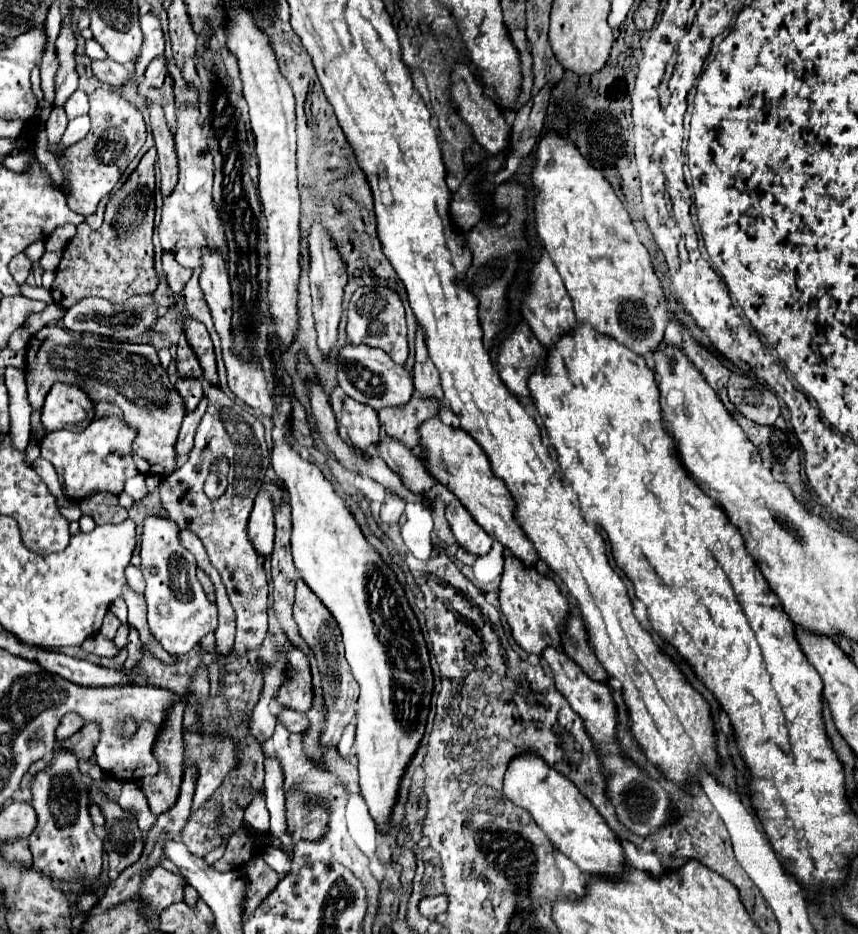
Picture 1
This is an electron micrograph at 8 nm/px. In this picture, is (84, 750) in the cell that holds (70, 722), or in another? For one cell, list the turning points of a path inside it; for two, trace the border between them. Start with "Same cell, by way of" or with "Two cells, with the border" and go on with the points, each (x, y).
Two cells, with the border (58, 740), (64, 741), (71, 738), (85, 723)

